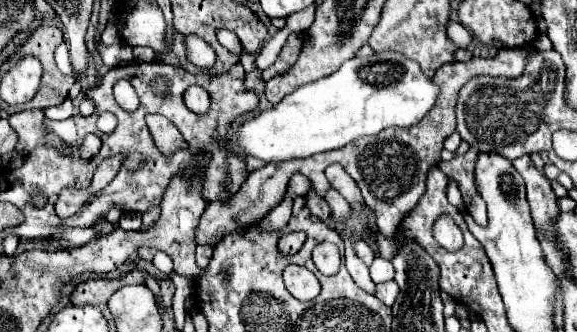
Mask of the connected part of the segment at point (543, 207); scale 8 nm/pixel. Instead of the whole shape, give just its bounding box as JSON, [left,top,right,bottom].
[513,154,559,232]

